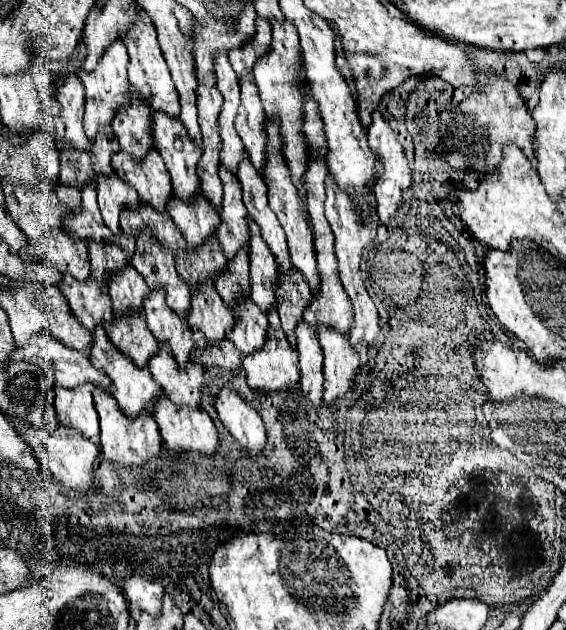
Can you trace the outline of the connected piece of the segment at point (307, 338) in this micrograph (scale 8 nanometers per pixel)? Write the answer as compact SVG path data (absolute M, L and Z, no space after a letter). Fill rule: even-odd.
M306 322L298 324L298 342L296 352L300 356L300 374L302 374L302 392L312 406L322 404L322 392L324 392L324 374L322 374L322 348L318 344L318 338L312 334L310 326Z

